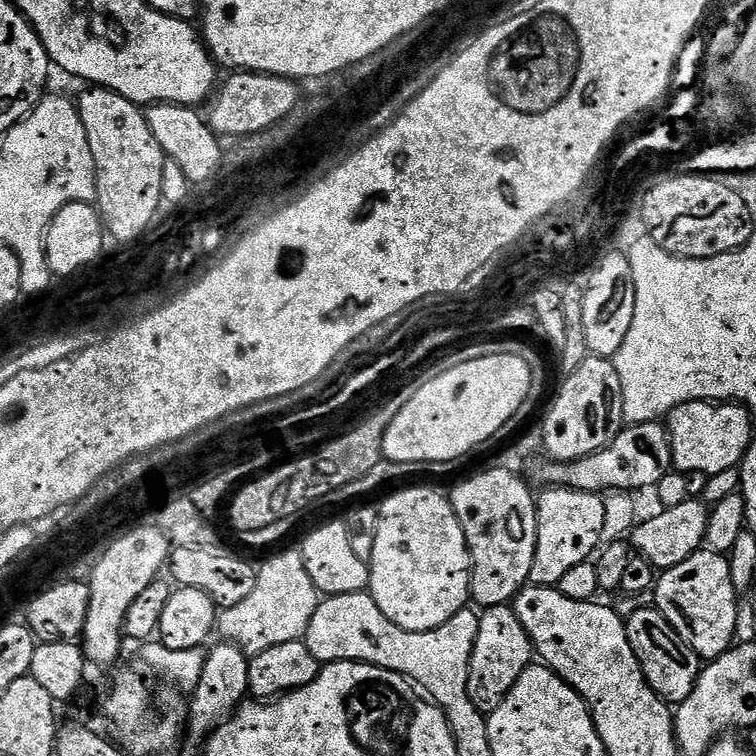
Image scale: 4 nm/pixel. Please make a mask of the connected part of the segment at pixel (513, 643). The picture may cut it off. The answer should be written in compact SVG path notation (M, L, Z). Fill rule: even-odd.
M499 604L483 609L479 618L478 638L474 642L468 667L468 693L470 702L474 702L480 712L487 714L502 706L505 694L512 689L514 682L518 682L518 678L522 678L528 665L533 663L534 649L531 638L516 617L515 607Z

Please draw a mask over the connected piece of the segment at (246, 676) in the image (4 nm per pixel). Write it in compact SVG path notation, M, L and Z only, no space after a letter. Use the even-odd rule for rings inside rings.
M233 642L213 643L207 649L205 666L202 668L201 678L198 679L197 688L190 695L192 706L186 712L186 744L199 749L208 737L245 703L249 695L248 683L250 682L250 657Z

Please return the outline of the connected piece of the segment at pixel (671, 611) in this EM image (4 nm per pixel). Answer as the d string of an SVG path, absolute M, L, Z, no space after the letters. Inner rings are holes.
M701 550L690 554L686 562L678 562L678 566L663 569L654 585L655 592L654 607L678 630L701 661L716 660L733 647L742 604L736 601L738 593L734 578L730 578L730 562L725 553Z

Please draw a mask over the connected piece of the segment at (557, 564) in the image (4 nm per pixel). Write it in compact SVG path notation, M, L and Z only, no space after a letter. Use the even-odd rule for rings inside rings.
M567 486L545 489L536 496L536 549L528 579L536 586L556 586L573 566L589 563L601 547L606 506L604 496L599 492L583 492Z

